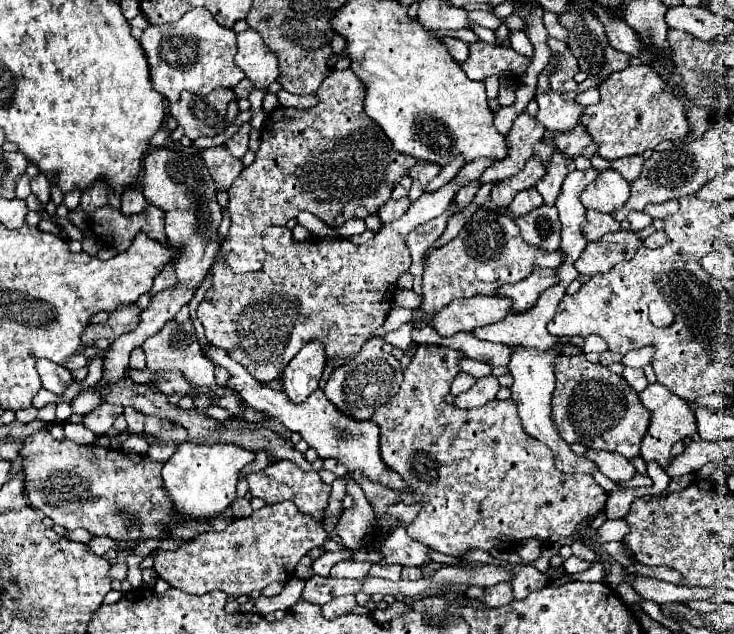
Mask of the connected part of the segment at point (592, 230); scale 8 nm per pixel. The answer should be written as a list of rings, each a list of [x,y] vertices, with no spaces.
[[[587,210],[585,212],[585,238],[589,242],[599,240],[607,232],[617,232],[619,222],[611,214],[603,214],[597,210]]]

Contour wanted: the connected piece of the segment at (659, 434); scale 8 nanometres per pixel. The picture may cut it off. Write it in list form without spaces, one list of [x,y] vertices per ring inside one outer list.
[[[657,382],[649,384],[643,392],[639,392],[639,400],[651,412],[649,430],[647,430],[647,436],[643,438],[643,444],[641,444],[641,458],[645,462],[657,462],[663,468],[665,462],[669,462],[669,458],[671,458],[673,444],[677,440],[689,438],[689,436],[693,436],[697,432],[693,410],[689,408],[689,404],[685,400],[677,398],[675,394],[671,394],[665,386],[661,386]]]

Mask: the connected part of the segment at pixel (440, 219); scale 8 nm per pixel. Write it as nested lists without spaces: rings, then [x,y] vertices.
[[[449,206],[449,210],[445,210],[441,216],[437,216],[437,218],[433,218],[433,220],[425,222],[425,224],[421,224],[421,226],[417,226],[417,228],[405,238],[405,242],[407,242],[409,250],[411,250],[411,258],[413,258],[413,264],[411,264],[411,270],[409,270],[409,272],[411,272],[413,280],[415,280],[413,290],[415,290],[417,294],[421,294],[423,256],[425,256],[427,248],[433,246],[433,244],[437,242],[437,238],[443,234],[451,212],[453,212],[453,206]]]

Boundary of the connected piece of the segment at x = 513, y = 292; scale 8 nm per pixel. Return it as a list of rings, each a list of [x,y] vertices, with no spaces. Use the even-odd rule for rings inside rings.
[[[555,268],[535,270],[529,278],[521,280],[517,284],[505,284],[505,286],[501,286],[499,296],[509,296],[513,300],[511,312],[525,312],[553,284],[557,284],[557,270]]]

